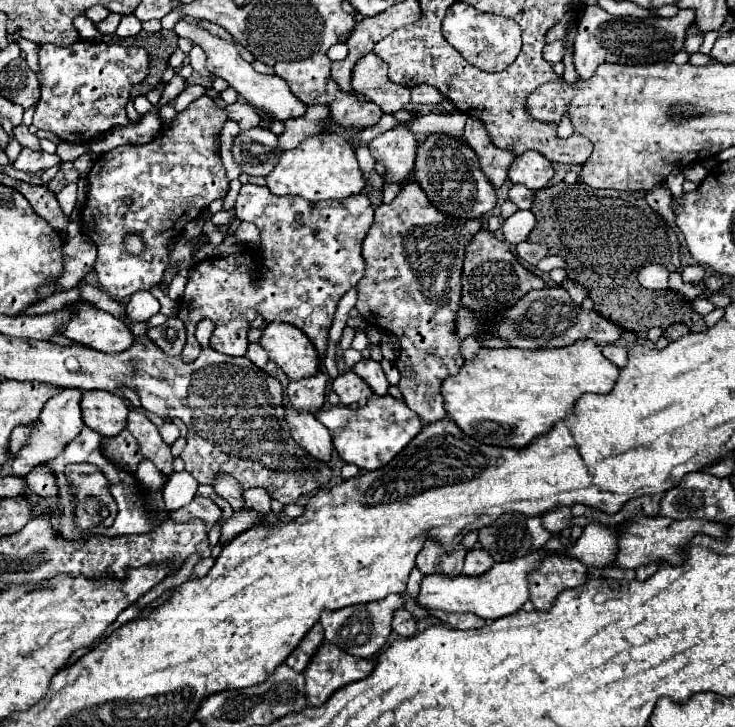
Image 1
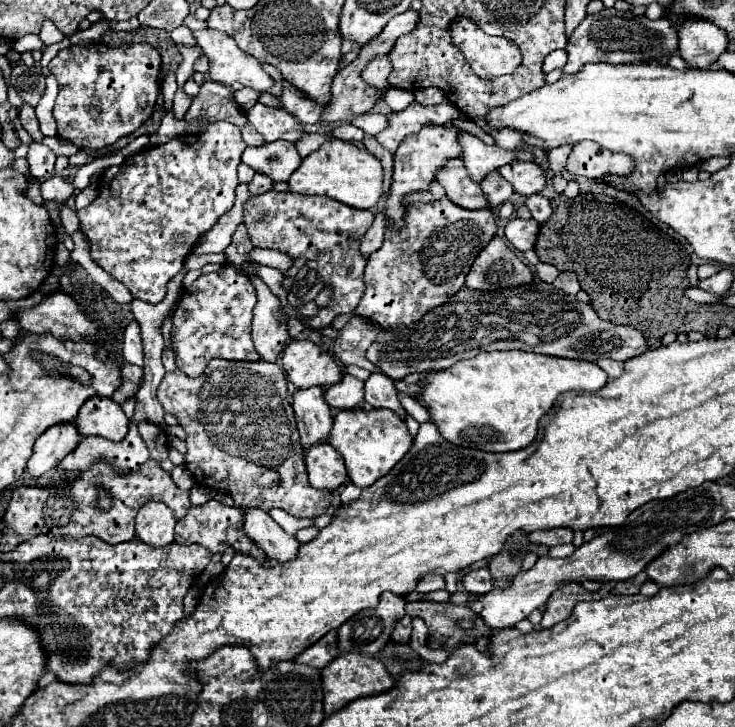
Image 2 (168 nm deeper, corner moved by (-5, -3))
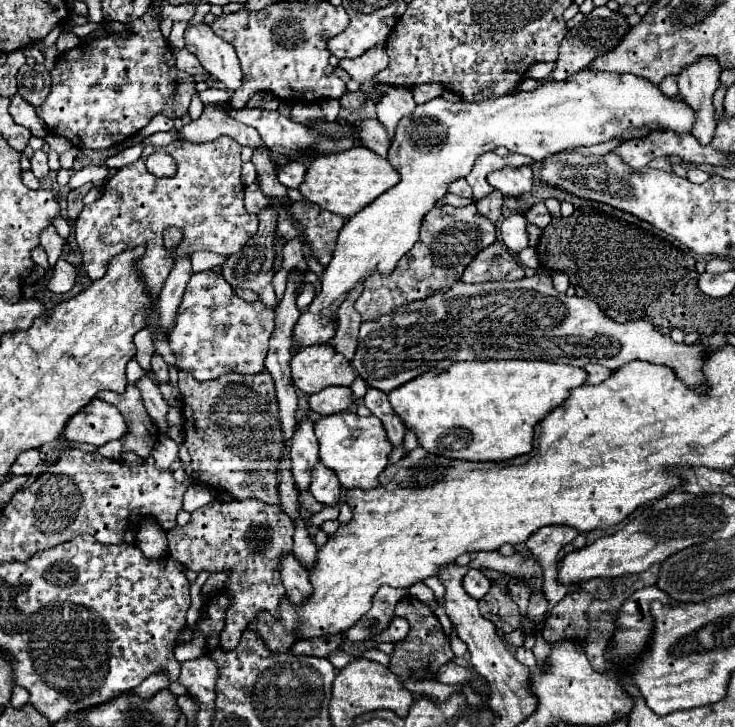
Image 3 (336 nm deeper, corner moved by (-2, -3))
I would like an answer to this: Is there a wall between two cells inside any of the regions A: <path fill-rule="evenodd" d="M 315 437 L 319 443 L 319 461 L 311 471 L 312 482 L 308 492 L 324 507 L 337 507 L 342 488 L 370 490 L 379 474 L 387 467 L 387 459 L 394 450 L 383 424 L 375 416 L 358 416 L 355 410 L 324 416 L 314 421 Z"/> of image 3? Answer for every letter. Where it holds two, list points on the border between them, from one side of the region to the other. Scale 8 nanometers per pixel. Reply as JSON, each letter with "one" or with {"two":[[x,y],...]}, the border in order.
{"A":{"two":[[319,461],[335,474],[338,483],[342,487]]}}

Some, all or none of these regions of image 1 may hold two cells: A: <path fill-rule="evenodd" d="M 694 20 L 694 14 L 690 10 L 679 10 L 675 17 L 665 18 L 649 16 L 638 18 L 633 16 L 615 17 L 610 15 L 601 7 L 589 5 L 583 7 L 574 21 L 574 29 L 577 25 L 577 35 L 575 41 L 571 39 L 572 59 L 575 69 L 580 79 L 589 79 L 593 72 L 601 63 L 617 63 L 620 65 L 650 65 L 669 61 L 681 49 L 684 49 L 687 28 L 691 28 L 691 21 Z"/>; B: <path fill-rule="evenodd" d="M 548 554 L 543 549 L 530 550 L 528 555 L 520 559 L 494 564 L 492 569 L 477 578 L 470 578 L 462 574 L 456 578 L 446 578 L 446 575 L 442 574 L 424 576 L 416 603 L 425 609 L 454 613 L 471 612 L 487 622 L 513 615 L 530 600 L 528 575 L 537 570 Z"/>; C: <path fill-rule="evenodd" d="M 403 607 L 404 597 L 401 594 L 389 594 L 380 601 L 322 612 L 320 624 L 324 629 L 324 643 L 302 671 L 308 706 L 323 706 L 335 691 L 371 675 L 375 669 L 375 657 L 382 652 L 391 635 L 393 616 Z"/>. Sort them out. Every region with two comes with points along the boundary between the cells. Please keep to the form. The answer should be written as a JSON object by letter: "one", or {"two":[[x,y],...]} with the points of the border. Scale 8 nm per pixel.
{"A":"one","B":"one","C":{"two":[[324,640],[336,644],[346,652],[357,657],[371,657],[374,659]]}}

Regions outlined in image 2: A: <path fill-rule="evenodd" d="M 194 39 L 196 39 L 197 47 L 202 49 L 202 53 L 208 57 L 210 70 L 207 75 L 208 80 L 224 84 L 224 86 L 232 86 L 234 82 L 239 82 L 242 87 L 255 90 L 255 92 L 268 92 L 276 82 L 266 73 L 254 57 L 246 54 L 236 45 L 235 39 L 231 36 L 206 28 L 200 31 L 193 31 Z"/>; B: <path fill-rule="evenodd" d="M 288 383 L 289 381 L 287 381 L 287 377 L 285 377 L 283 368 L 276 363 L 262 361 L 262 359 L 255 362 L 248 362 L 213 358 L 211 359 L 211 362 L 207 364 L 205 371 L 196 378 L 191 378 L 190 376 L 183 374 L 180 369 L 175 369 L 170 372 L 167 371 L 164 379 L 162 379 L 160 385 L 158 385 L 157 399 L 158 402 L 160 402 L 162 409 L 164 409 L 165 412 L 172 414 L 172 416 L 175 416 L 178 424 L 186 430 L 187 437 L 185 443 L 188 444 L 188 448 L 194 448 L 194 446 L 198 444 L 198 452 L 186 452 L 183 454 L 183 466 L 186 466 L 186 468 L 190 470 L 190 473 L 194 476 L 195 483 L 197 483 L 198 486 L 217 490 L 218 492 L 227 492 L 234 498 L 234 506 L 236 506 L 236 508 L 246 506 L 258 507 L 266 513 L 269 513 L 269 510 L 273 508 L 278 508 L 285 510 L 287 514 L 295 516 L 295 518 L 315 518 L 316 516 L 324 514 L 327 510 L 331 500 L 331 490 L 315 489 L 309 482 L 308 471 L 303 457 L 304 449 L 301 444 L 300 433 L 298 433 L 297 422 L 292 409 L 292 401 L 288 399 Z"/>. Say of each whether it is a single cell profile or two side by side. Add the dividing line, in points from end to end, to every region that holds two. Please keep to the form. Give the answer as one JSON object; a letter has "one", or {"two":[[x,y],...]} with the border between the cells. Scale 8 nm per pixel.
{"A":"one","B":"one"}

